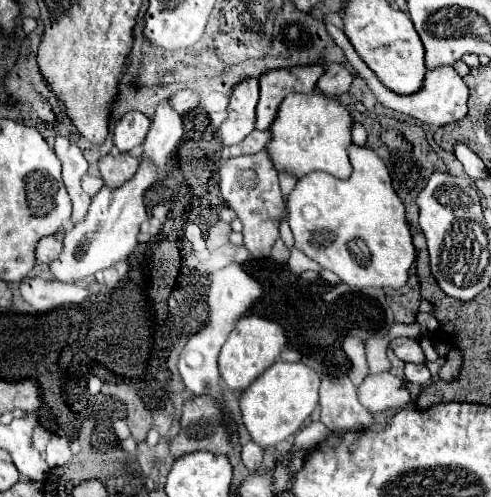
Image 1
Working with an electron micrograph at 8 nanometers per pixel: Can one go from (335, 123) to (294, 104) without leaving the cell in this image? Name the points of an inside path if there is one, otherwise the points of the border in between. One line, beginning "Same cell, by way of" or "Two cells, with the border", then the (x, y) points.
Same cell, by way of (303, 111)

